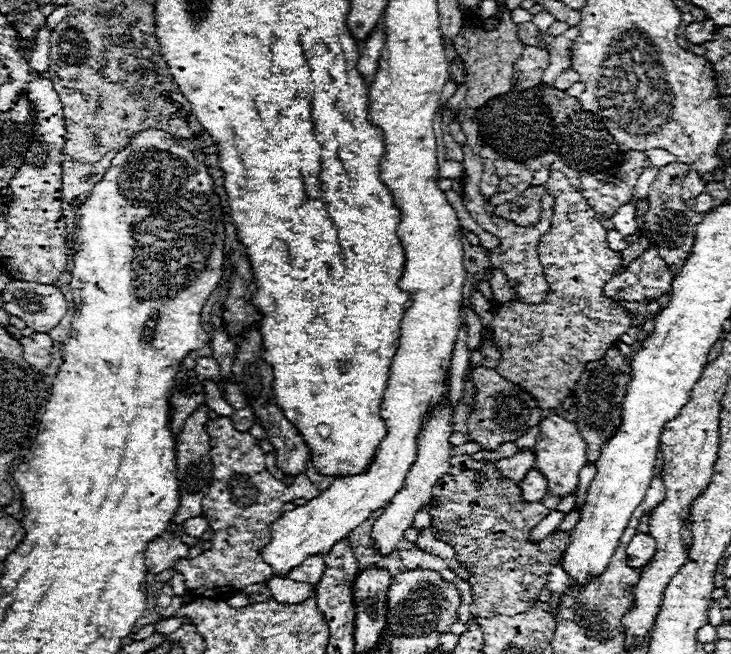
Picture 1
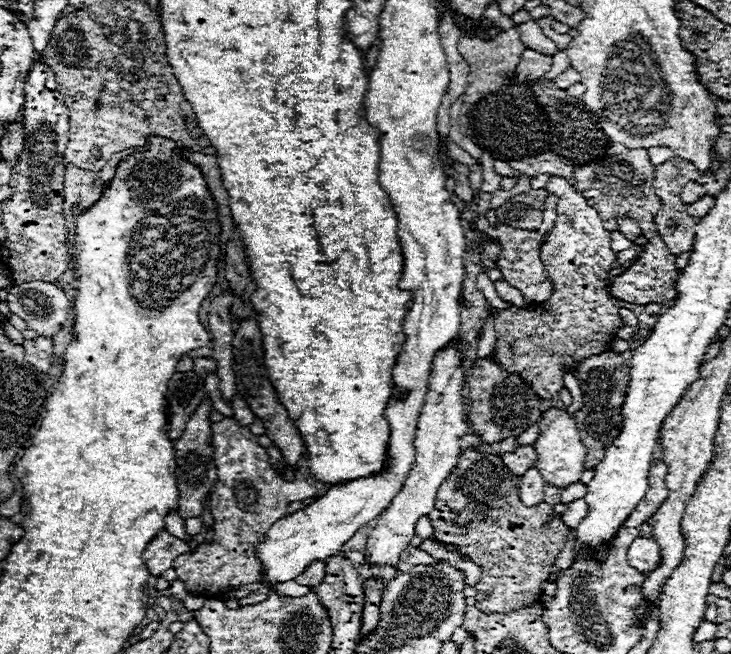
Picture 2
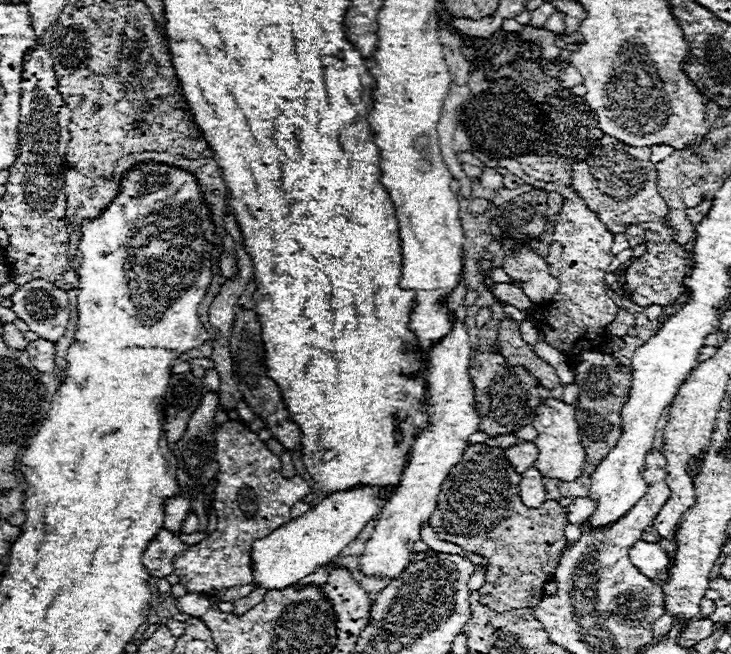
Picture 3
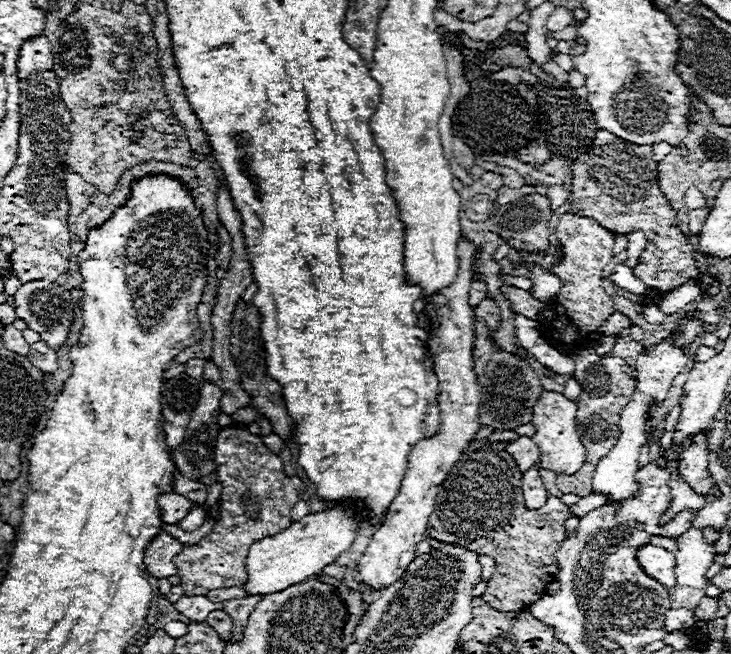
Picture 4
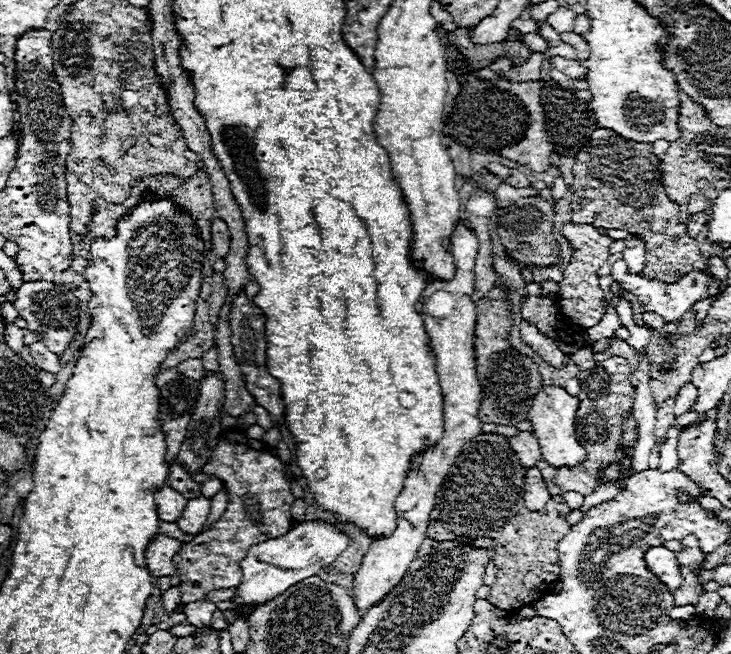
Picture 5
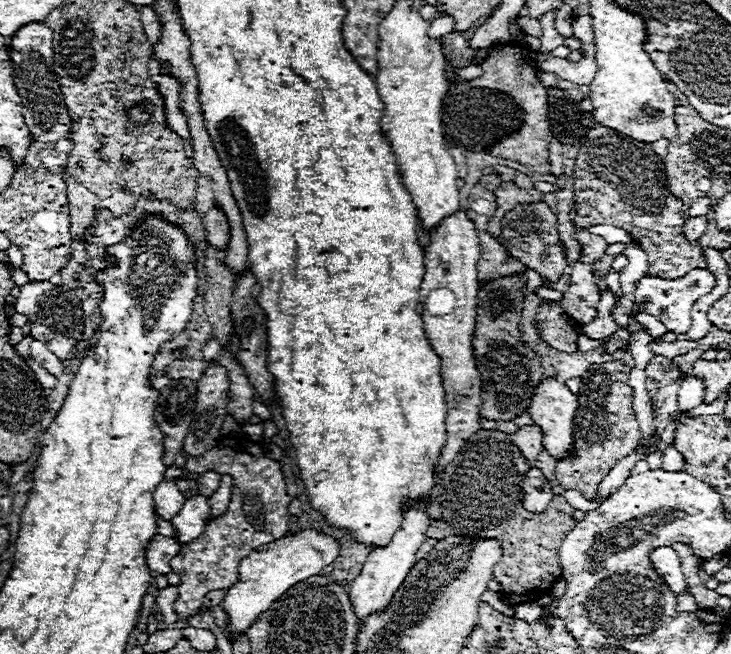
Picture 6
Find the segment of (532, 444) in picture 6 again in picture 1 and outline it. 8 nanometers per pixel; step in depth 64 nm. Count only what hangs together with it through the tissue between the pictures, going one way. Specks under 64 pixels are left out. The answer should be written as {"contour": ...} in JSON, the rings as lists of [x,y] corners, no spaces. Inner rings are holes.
{"contour":[[[522,450],[518,454],[514,454],[512,458],[502,458],[496,462],[496,468],[500,472],[502,478],[508,478],[508,480],[524,480],[524,474],[528,474],[528,468],[534,468],[534,452],[530,450]]]}

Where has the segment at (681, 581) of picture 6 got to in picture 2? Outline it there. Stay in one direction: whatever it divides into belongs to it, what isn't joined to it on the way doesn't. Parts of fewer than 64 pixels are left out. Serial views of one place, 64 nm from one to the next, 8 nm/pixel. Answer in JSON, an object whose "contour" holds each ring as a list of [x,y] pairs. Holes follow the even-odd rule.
{"contour":[[[636,538],[628,548],[628,562],[646,574],[660,564],[660,546],[654,538]]]}

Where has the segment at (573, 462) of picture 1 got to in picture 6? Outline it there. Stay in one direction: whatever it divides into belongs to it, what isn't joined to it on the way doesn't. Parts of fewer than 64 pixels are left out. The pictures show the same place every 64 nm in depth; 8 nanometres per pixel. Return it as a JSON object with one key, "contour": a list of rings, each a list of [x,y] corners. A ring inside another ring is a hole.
{"contour":[[[554,378],[544,380],[534,396],[532,396],[532,404],[528,408],[528,414],[532,418],[532,422],[542,428],[542,442],[544,442],[544,450],[554,458],[554,460],[564,460],[570,456],[572,448],[574,448],[574,436],[572,436],[572,426],[574,426],[574,414],[578,408],[578,396],[572,394],[568,390],[568,386],[564,382],[558,382]]]}

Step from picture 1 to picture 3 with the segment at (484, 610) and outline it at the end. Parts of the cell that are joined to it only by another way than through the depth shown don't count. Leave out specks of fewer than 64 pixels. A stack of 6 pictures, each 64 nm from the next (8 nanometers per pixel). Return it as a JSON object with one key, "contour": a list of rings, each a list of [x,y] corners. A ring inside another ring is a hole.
{"contour":[[[484,444],[468,446],[462,454],[462,460],[452,468],[448,480],[442,484],[438,494],[438,508],[430,516],[430,526],[440,540],[458,544],[466,552],[480,554],[486,558],[486,582],[480,588],[480,604],[496,610],[508,612],[516,608],[534,608],[542,600],[544,584],[554,578],[560,554],[566,546],[564,528],[566,528],[566,508],[560,508],[558,502],[544,502],[540,508],[526,508],[520,500],[520,474],[510,466],[500,448],[488,448]]]}

